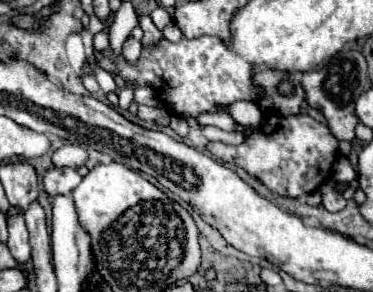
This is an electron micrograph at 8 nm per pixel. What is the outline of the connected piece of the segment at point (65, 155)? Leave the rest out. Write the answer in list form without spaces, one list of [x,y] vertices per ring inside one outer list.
[[[65,143],[61,149],[57,149],[51,157],[51,163],[53,167],[61,169],[61,167],[81,167],[87,163],[87,149],[81,147],[79,143]]]

